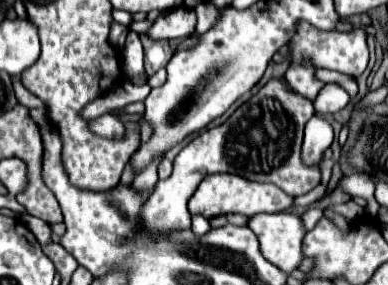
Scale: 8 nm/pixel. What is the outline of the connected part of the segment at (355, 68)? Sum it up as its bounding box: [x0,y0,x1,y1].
[291,22,369,78]

